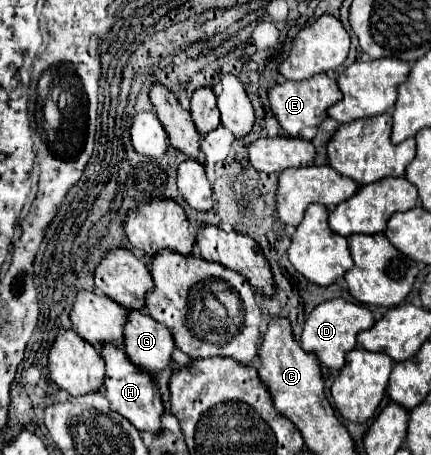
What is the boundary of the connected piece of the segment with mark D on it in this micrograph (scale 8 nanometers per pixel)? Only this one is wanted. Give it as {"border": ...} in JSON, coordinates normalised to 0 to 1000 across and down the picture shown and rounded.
{"border":[[[766,657],[766,662],[742,666],[715,692],[715,701],[705,710],[696,758],[705,771],[733,776],[752,807],[794,811],[794,802],[803,798],[803,776],[826,763],[826,732],[840,723],[854,723],[863,714],[868,714],[868,697],[849,675],[798,662],[798,657]]]}

